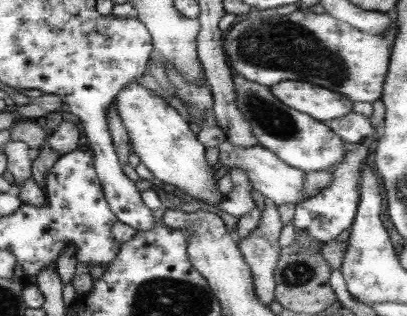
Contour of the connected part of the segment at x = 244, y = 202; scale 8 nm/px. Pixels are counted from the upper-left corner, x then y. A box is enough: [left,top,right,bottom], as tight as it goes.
[217,168,257,218]

